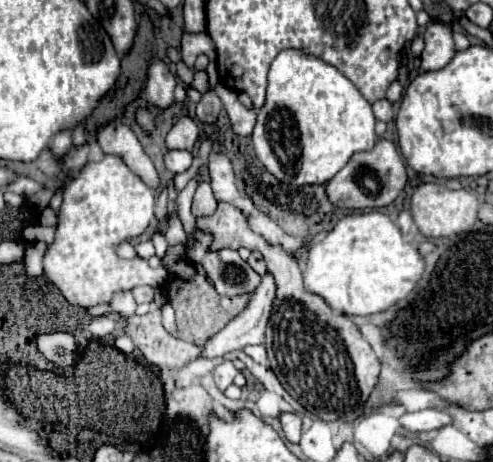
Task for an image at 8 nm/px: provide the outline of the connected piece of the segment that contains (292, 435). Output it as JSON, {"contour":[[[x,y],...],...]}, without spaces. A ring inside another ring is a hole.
{"contour":[[[282,414],[280,422],[282,422],[282,430],[284,430],[286,440],[298,444],[300,442],[300,434],[302,434],[302,420],[300,420],[300,416],[298,414]]]}

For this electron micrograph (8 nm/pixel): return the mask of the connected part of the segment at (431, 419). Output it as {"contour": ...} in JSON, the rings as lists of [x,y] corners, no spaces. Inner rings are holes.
{"contour":[[[426,408],[426,410],[404,414],[400,420],[402,426],[410,432],[428,432],[428,430],[438,430],[448,426],[452,422],[452,416],[436,408]]]}

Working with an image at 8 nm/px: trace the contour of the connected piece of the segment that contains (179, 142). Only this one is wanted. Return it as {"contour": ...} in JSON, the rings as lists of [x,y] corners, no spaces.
{"contour":[[[182,116],[168,132],[166,146],[168,146],[168,150],[188,150],[190,152],[196,142],[196,136],[198,136],[196,122],[188,116]]]}

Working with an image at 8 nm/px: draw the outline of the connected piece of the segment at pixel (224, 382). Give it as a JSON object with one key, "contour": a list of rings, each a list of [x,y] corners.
{"contour":[[[222,362],[220,366],[216,366],[214,368],[214,380],[216,380],[216,386],[220,388],[220,390],[226,390],[230,384],[232,384],[232,380],[234,380],[234,376],[238,374],[238,370],[234,368],[234,364],[232,362]]]}

